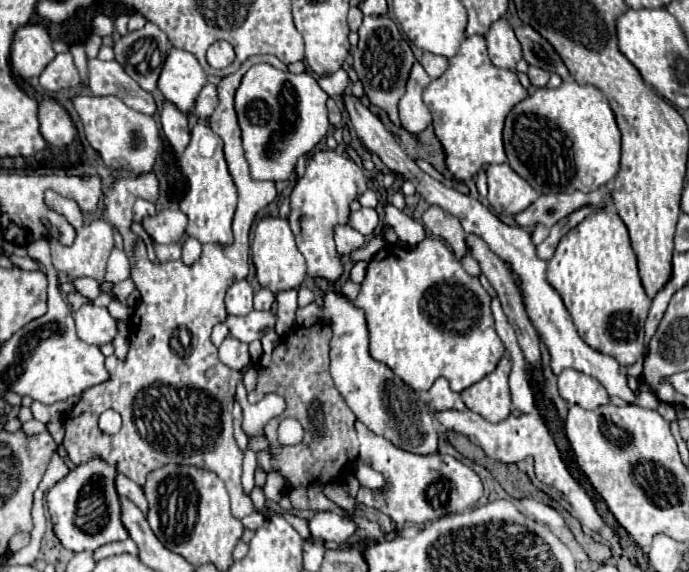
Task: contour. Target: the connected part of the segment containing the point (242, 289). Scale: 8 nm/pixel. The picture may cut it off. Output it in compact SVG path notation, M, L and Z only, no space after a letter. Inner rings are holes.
M247 279L237 281L229 287L225 297L229 315L247 315L253 309L253 287Z

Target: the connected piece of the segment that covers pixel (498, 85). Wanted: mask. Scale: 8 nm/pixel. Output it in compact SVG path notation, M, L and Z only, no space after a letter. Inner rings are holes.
M481 35L467 37L461 43L459 53L449 59L447 71L423 89L423 101L433 115L433 129L445 151L445 167L453 179L469 183L487 165L507 161L501 139L503 123L507 113L525 97L527 89L519 83L515 71L491 65Z

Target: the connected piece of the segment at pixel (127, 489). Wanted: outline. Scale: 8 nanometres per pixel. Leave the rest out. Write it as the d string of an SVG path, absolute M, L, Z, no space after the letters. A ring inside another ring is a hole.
M117 473L117 477L115 477L115 487L117 487L117 493L125 495L127 499L131 499L143 513L147 513L147 499L145 499L145 495L143 495L143 491L141 491L141 487L139 487L137 483L133 483L133 481L127 479L125 475Z

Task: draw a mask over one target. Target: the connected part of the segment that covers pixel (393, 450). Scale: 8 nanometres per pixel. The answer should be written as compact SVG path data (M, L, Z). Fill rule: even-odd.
M359 431L361 457L371 461L371 467L385 477L383 489L359 489L357 501L367 507L375 507L381 513L389 515L397 529L403 529L405 523L427 523L449 513L459 513L473 507L483 495L481 479L473 469L463 465L451 455L415 455L395 447L389 439L379 437L371 431Z

